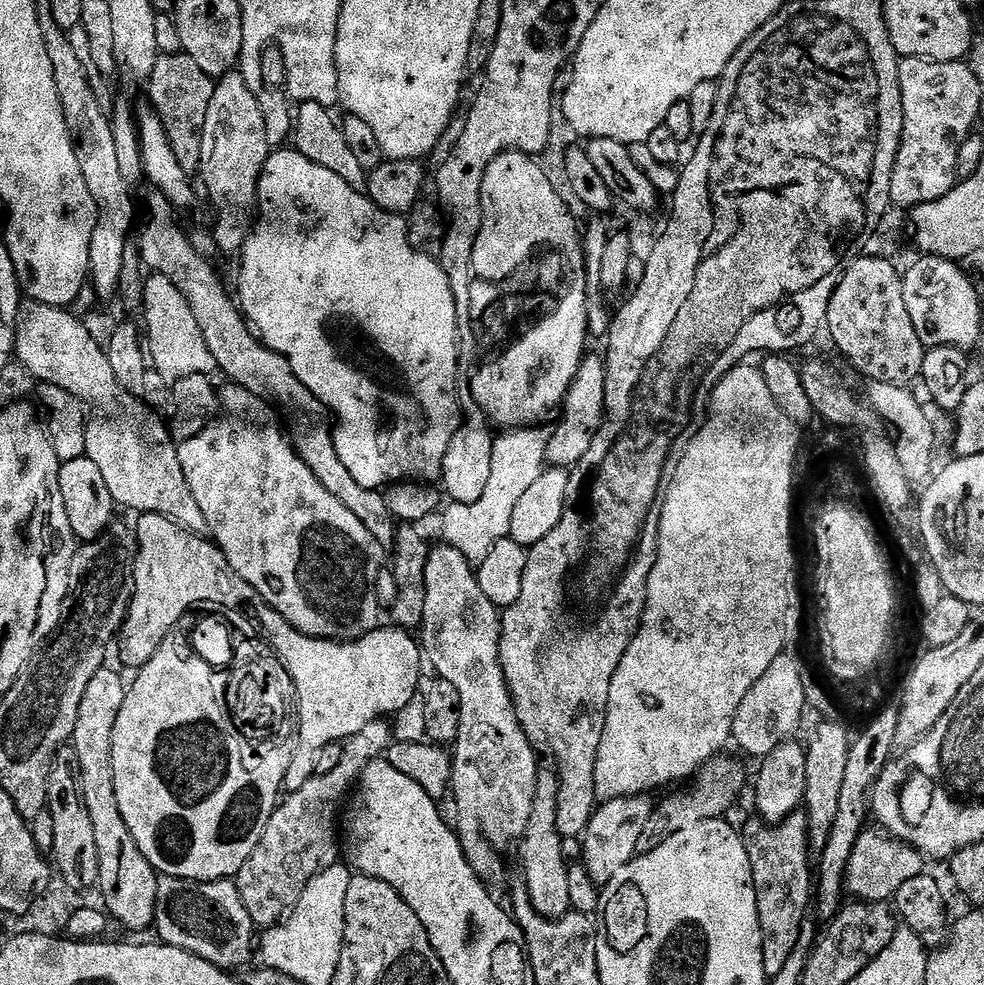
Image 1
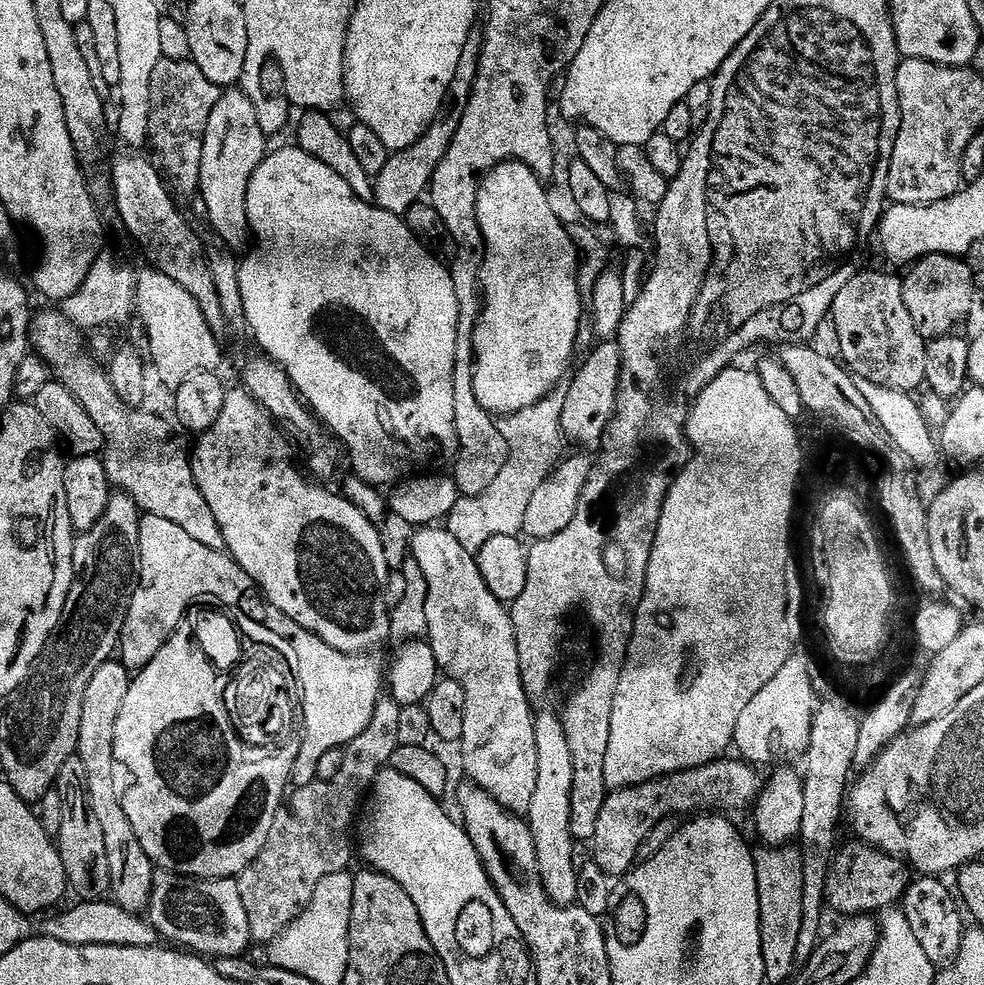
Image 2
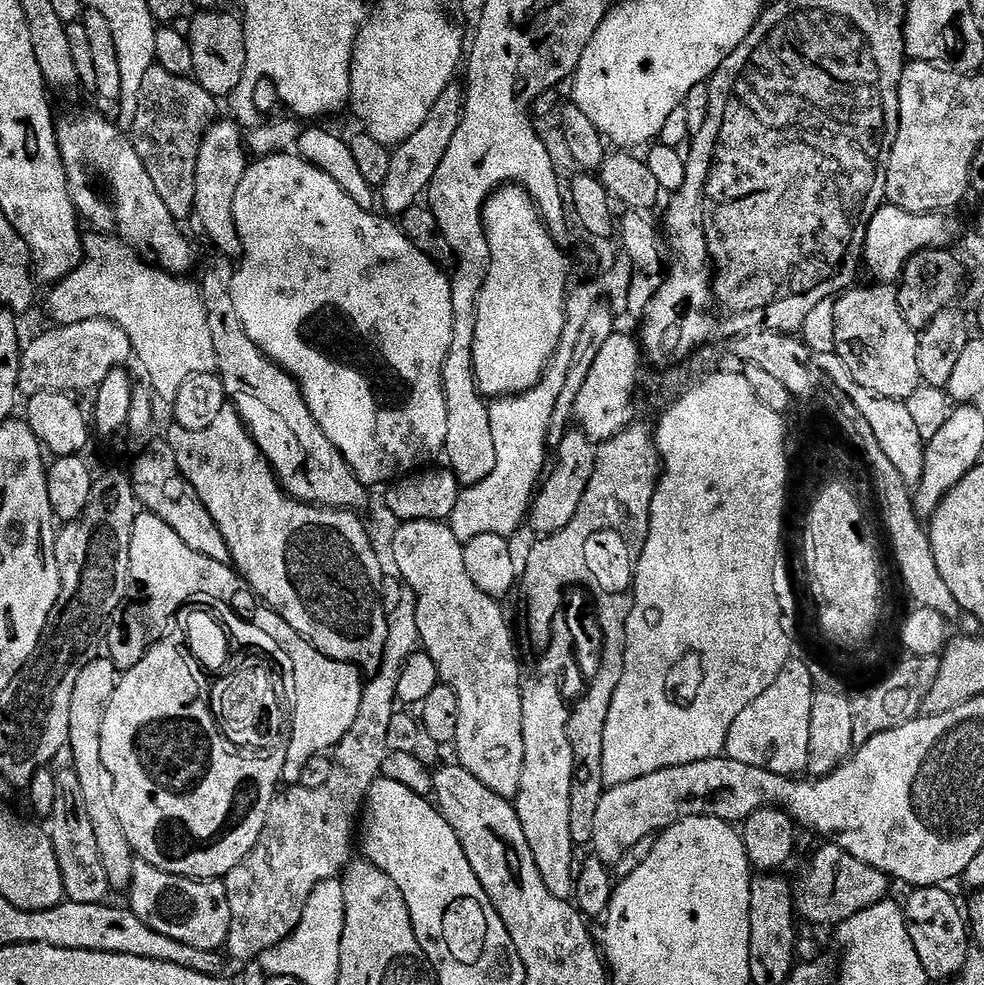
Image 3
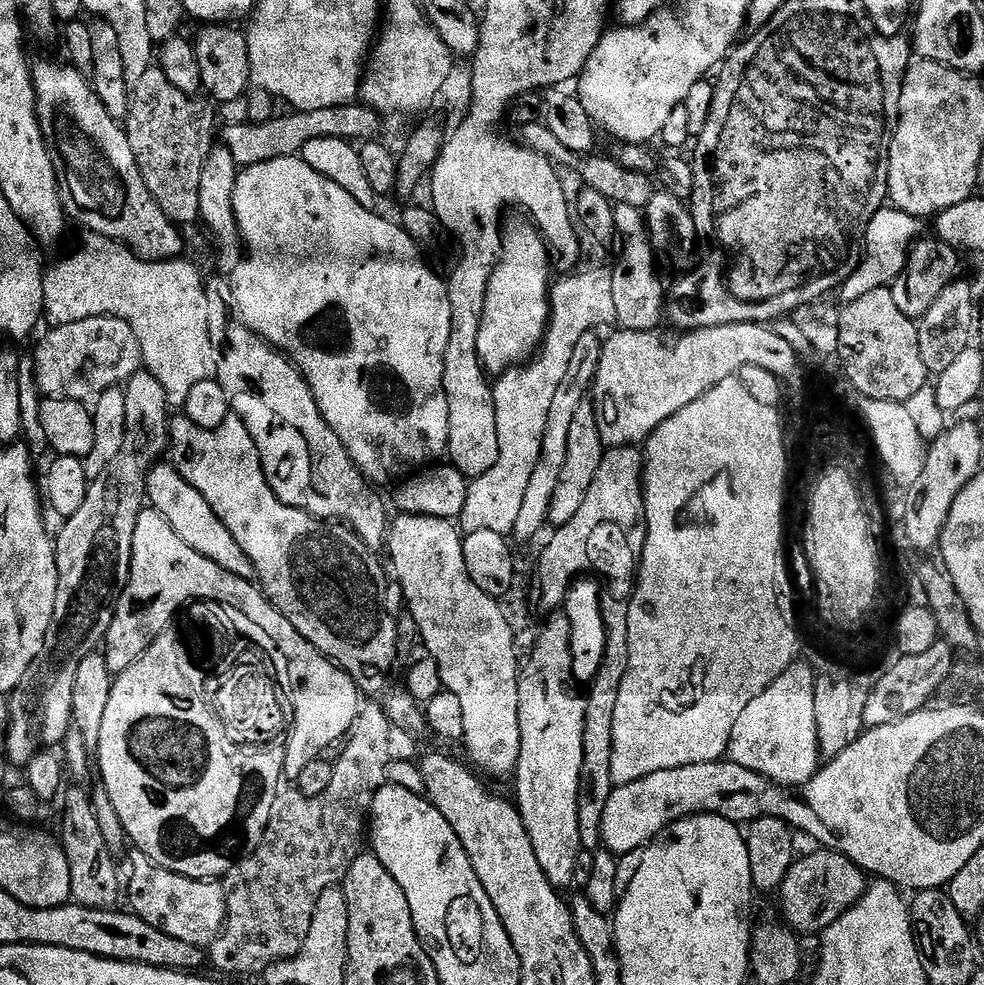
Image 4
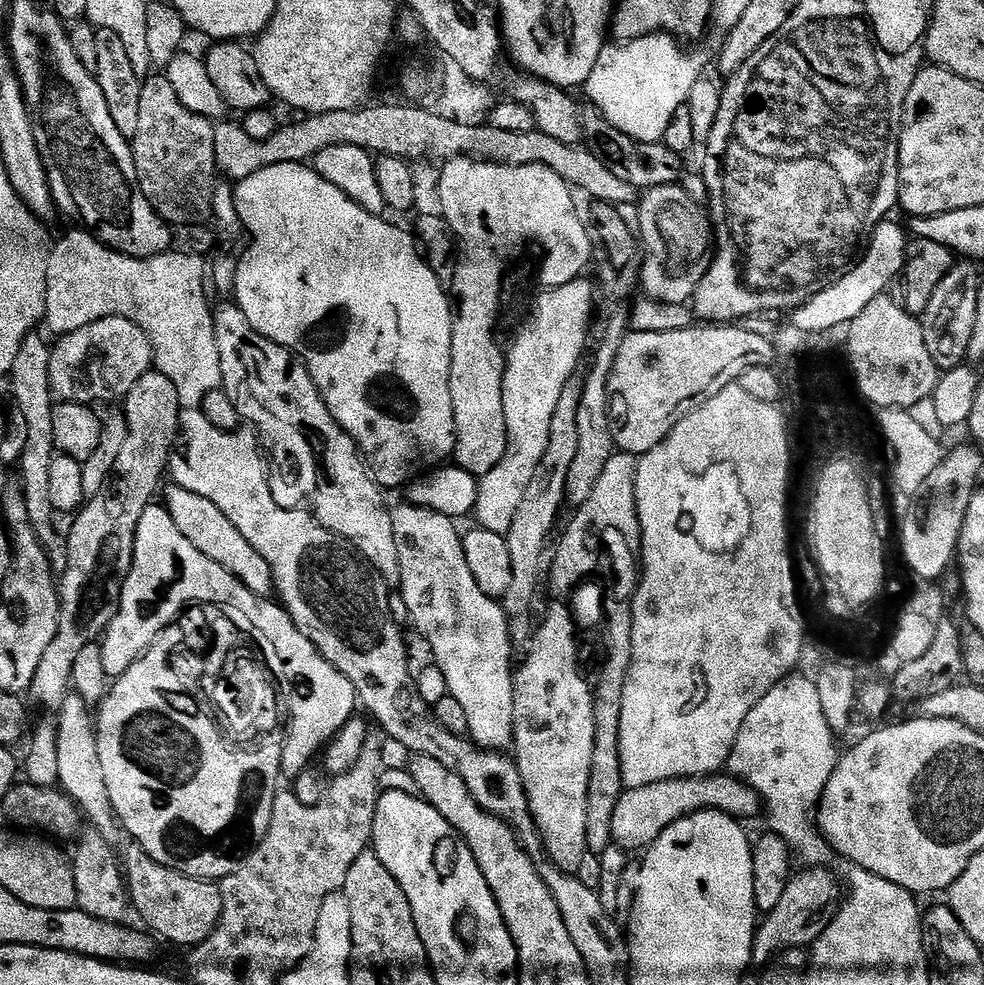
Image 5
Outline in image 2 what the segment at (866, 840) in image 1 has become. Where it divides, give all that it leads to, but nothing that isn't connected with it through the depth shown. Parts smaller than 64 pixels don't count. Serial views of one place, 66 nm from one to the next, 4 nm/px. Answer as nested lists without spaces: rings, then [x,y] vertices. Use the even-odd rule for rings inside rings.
[[[851,842],[835,853],[828,871],[824,898],[827,907],[841,912],[841,917],[880,914],[899,905],[901,896],[910,883],[910,872],[905,861],[897,860],[863,842]]]

